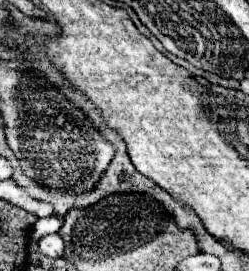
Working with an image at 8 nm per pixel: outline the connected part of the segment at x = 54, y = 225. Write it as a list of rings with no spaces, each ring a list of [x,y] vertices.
[[[56,216],[38,218],[36,224],[34,224],[34,228],[32,228],[32,236],[30,236],[30,240],[32,240],[32,242],[38,242],[44,234],[54,234],[54,232],[58,232],[60,226],[62,226],[62,220],[56,218]]]

